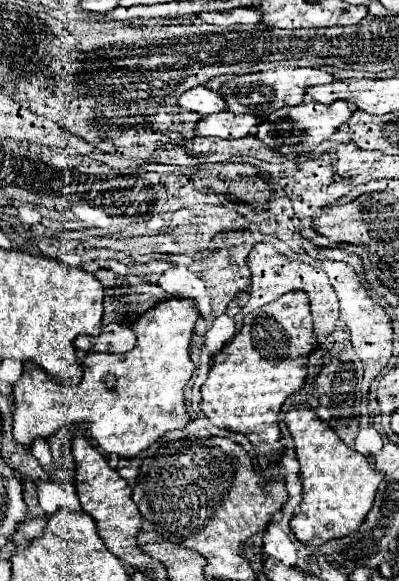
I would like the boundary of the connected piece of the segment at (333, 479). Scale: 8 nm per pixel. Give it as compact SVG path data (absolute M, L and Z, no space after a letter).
M293 408L285 416L285 424L291 430L297 460L301 464L303 480L303 500L299 514L291 518L291 530L301 544L319 546L335 538L355 534L367 512L373 506L375 492L383 480L383 474L369 468L369 462L359 452L347 448L339 436L319 420L307 408Z

